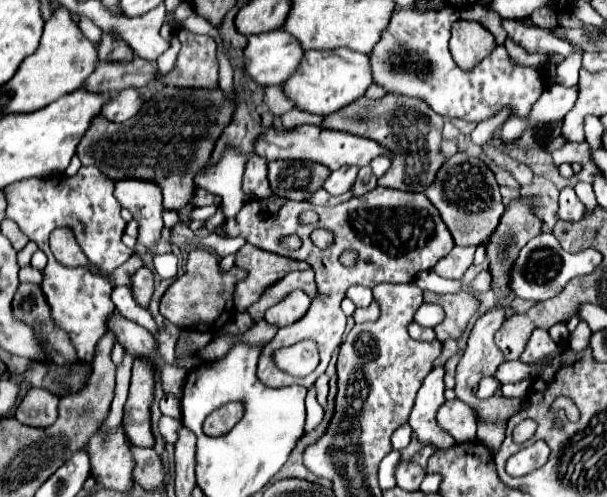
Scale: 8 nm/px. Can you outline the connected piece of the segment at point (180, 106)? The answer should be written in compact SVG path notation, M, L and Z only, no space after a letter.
M161 86L155 96L143 102L141 110L135 118L123 122L123 126L115 126L99 116L93 122L93 128L83 136L77 146L77 156L85 166L97 166L111 180L145 180L161 186L163 206L165 210L185 210L189 208L189 200L195 190L195 176L209 164L215 142L219 140L223 128L231 122L235 112L235 94L225 96L219 86L215 88L177 88L177 86Z

